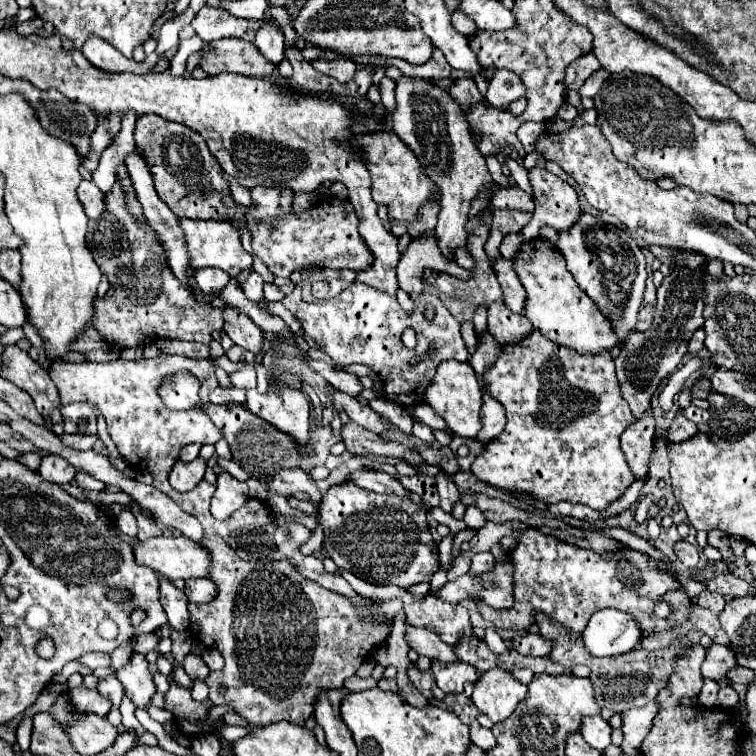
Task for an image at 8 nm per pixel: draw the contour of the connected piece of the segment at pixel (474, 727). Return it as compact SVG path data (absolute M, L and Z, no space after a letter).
M478 721L470 723L470 737L472 737L472 743L478 745L480 749L484 749L484 751L488 751L488 749L492 749L496 745L496 737L492 735L492 731L480 727Z

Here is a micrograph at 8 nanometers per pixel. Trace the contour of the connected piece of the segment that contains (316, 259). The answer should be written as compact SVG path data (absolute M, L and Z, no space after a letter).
M258 185L252 189L256 207L246 211L248 229L252 233L252 251L276 277L288 277L292 271L304 271L312 267L364 271L372 265L372 253L360 239L358 217L348 199L342 201L328 195L308 211L294 215L290 213L292 197L294 193L286 187Z

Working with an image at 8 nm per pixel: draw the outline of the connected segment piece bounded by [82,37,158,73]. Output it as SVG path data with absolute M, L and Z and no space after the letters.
M90 37L84 43L82 53L88 61L92 61L96 69L102 69L108 73L126 73L126 71L128 73L148 73L156 65L156 59L158 59L156 53L150 53L144 63L128 61L118 49L114 49L106 41L100 41L100 37Z

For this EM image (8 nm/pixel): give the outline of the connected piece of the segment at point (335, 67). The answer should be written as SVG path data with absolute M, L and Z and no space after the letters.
M336 57L336 59L314 59L310 61L314 69L318 69L324 75L330 75L338 79L340 83L346 83L354 77L356 73L356 63L346 59L346 57Z

